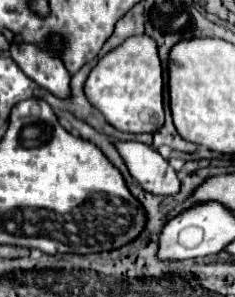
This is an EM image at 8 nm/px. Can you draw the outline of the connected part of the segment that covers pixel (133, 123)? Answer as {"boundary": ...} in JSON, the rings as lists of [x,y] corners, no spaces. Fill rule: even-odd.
{"boundary":[[[136,35],[126,39],[120,47],[106,53],[90,71],[84,83],[86,99],[106,117],[106,121],[118,131],[128,133],[152,133],[164,123],[162,107],[162,67],[154,39],[148,35]]]}

